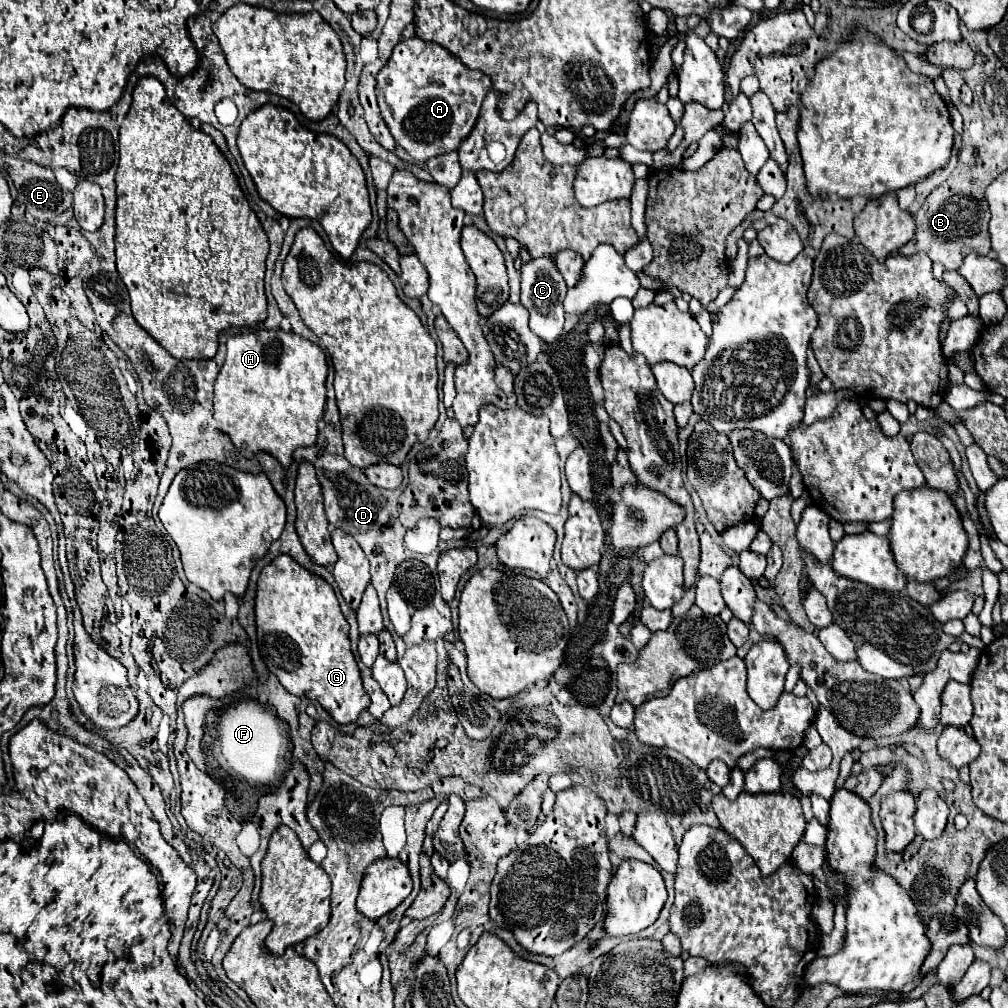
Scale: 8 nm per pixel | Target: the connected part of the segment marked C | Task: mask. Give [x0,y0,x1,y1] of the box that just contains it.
[521,254,567,342]

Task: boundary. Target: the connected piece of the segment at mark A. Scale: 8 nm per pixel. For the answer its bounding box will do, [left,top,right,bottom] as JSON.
[377,36,491,162]

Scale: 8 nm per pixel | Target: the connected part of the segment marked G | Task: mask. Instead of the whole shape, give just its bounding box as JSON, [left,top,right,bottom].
[255,556,371,722]

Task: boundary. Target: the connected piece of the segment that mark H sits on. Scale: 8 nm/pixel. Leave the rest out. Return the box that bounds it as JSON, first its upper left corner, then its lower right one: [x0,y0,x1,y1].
[213,330,327,468]

